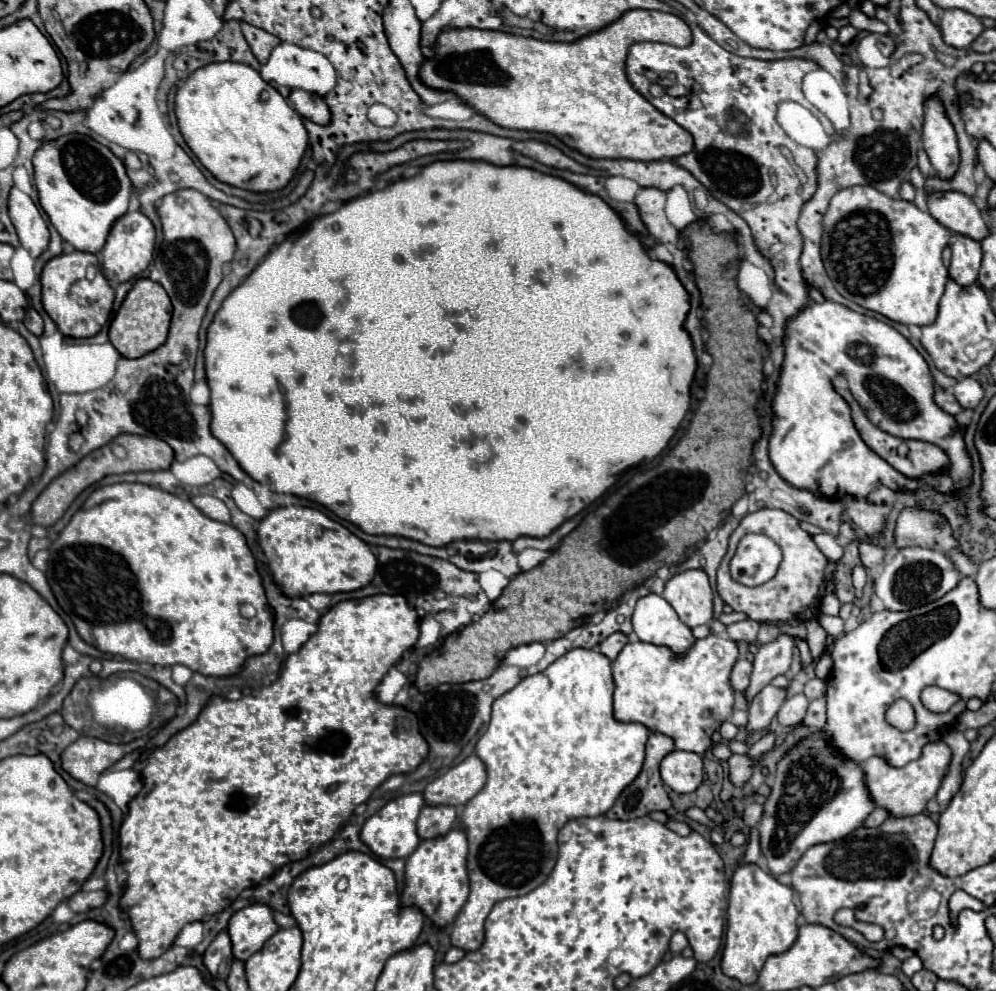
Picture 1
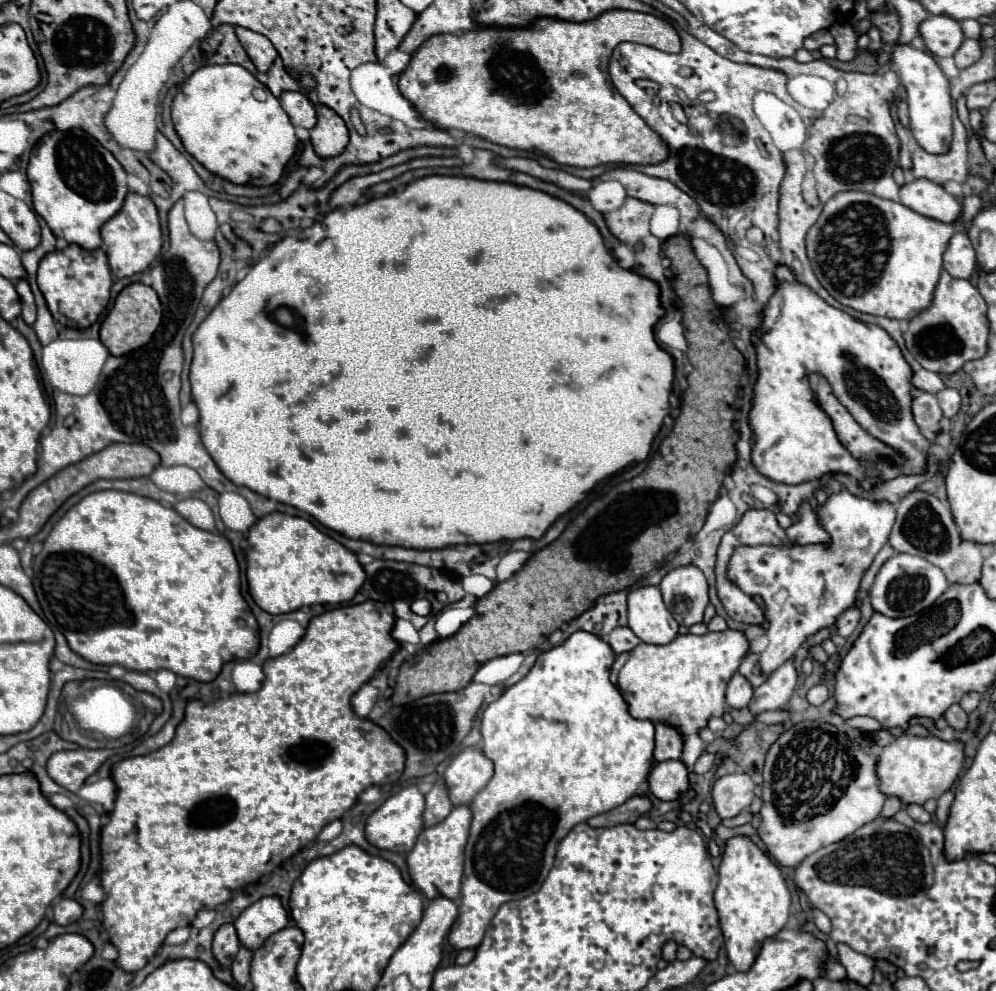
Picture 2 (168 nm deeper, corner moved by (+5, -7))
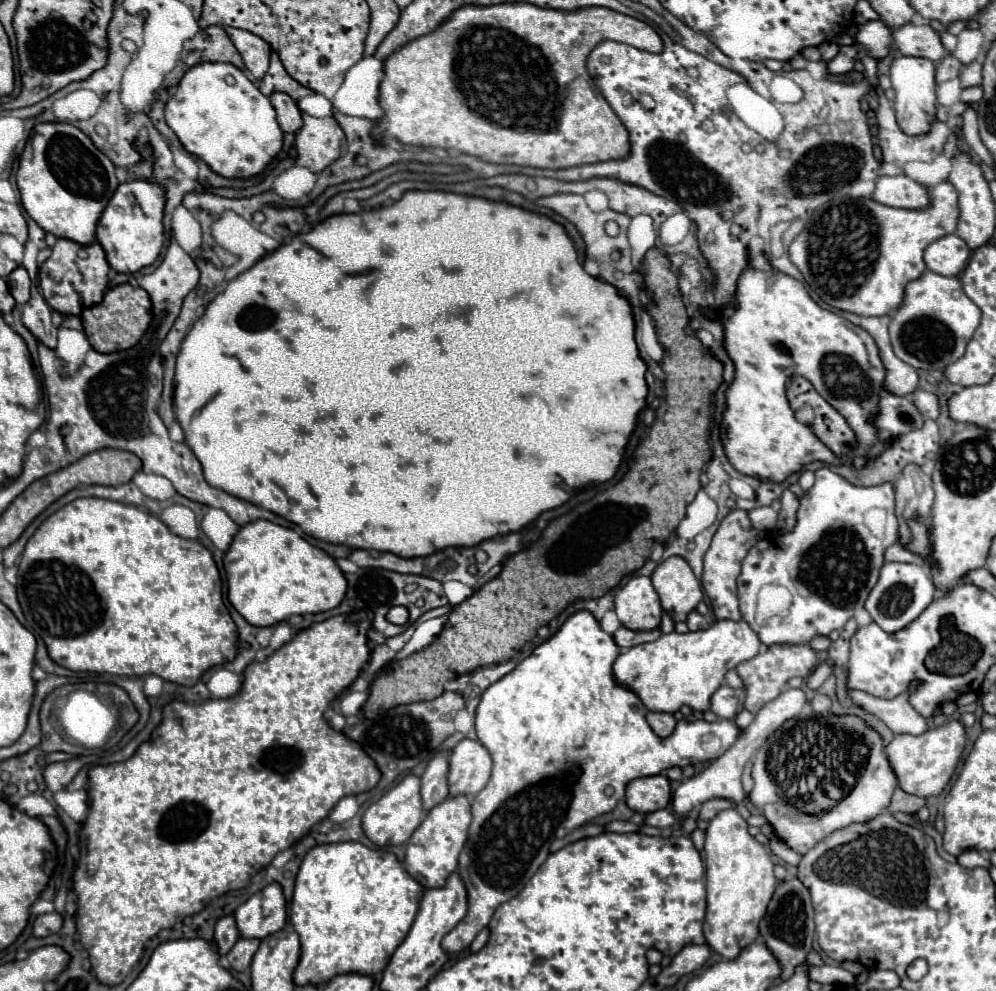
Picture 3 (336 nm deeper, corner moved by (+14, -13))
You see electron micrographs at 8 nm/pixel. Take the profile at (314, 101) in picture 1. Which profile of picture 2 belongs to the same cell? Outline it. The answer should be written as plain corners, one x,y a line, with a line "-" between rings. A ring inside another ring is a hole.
285,91
285,93
281,93
279,99
281,99
281,107
285,109
285,113
289,115
289,119
295,127
305,127
305,129
315,127
315,123
317,123
315,105
309,101
309,97
305,93

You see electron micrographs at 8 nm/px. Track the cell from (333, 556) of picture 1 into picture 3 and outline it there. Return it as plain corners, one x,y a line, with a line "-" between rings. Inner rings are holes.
260,519
236,533
224,567
228,575
228,599
234,609
256,627
270,627
292,615
330,611
344,599
348,581
336,561
310,545
294,529

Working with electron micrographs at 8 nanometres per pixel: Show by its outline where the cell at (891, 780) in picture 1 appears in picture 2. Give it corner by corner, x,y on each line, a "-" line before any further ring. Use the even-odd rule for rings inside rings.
905,733
879,751
877,775
881,791
885,791
885,795
897,795
905,805
923,805
927,799
937,799
951,789
963,767
963,757
963,743
959,739
943,741
933,735

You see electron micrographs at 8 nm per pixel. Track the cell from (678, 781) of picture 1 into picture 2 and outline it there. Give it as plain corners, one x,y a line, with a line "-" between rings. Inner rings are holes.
681,761
655,763
649,773
649,791
661,801
675,801
689,791
687,767

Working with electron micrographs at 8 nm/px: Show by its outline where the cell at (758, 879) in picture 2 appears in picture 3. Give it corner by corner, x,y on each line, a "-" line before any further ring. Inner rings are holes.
726,809
720,811
708,825
706,829
706,897
708,897
708,907
706,907
706,919
704,919
704,937
706,943
720,953
724,959
732,961
744,945
750,945
760,933
756,933
756,925
760,923
760,917
764,917
764,909
768,909
768,901
772,899
772,893
776,889
776,879
774,879
774,863
770,861
770,855
764,845
760,845
750,833
748,833
748,823
740,817
736,809

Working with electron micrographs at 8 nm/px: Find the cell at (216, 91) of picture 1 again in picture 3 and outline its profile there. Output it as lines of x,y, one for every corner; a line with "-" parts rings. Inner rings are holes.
200,63
190,67
166,103
166,123
188,153
228,179
260,175
282,149
284,133
270,99
240,69
228,63
-
226,75
232,75
236,83
228,85

